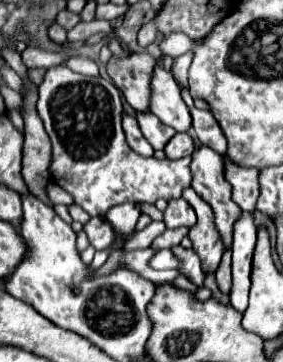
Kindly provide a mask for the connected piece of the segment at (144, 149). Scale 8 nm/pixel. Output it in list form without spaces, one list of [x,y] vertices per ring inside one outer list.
[[[123,113],[123,129],[125,129],[125,135],[127,135],[129,147],[137,155],[141,155],[141,157],[151,157],[153,155],[153,147],[147,143],[147,139],[143,139],[143,133],[141,133],[135,117]]]

